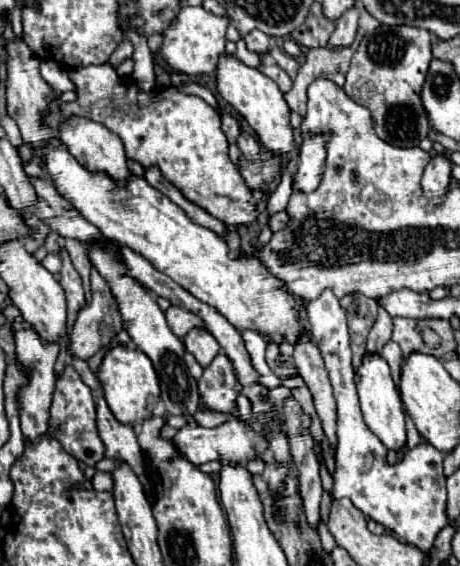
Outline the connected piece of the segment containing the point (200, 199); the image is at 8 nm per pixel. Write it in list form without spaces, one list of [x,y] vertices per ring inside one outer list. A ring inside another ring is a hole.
[[[109,64],[75,68],[69,70],[68,74],[76,87],[77,98],[73,102],[61,104],[61,122],[69,124],[73,118],[83,118],[83,120],[95,120],[97,124],[103,124],[123,140],[125,154],[129,160],[139,162],[145,170],[151,166],[159,166],[163,180],[167,180],[177,190],[181,190],[181,194],[187,200],[195,202],[197,206],[201,206],[205,212],[209,212],[221,222],[239,226],[239,224],[251,224],[259,216],[255,206],[249,204],[251,192],[247,190],[239,170],[229,158],[229,142],[221,130],[221,116],[205,100],[201,100],[195,94],[185,94],[181,88],[175,86],[145,94],[135,84],[129,84],[123,78],[119,78],[115,68]]]

